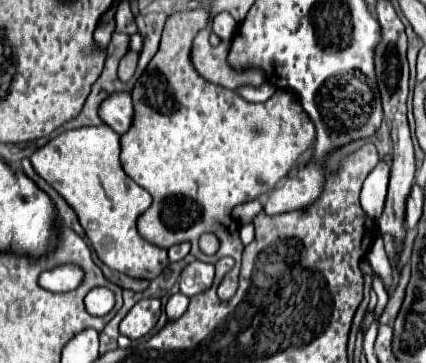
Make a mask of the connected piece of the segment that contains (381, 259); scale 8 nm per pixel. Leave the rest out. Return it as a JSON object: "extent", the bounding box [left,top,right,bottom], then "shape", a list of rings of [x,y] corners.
{"extent":[367,237,393,285],"shape":[[[377,237],[377,239],[373,241],[373,245],[371,245],[371,249],[369,249],[369,255],[367,255],[367,261],[371,263],[373,271],[375,271],[377,275],[381,275],[383,283],[389,285],[391,279],[393,279],[393,269],[391,269],[391,265],[389,265],[387,255],[385,255],[383,239],[381,239],[381,237]]]}

